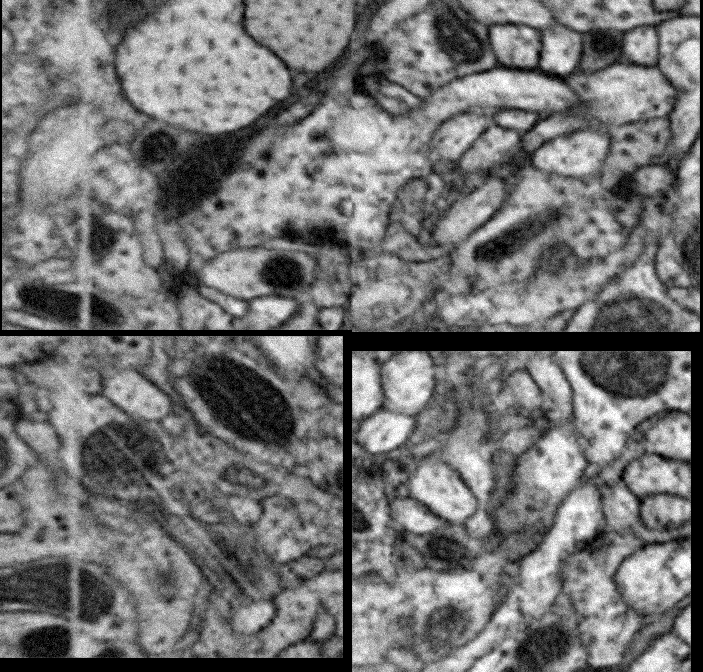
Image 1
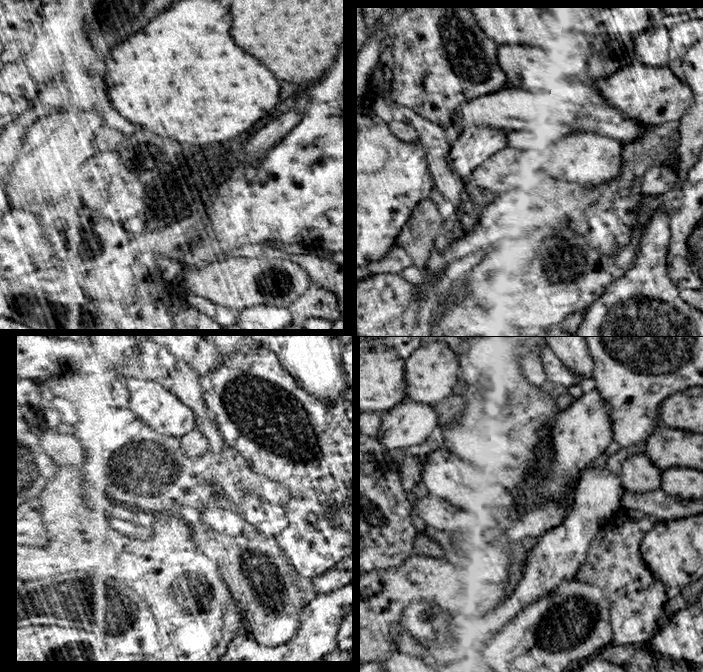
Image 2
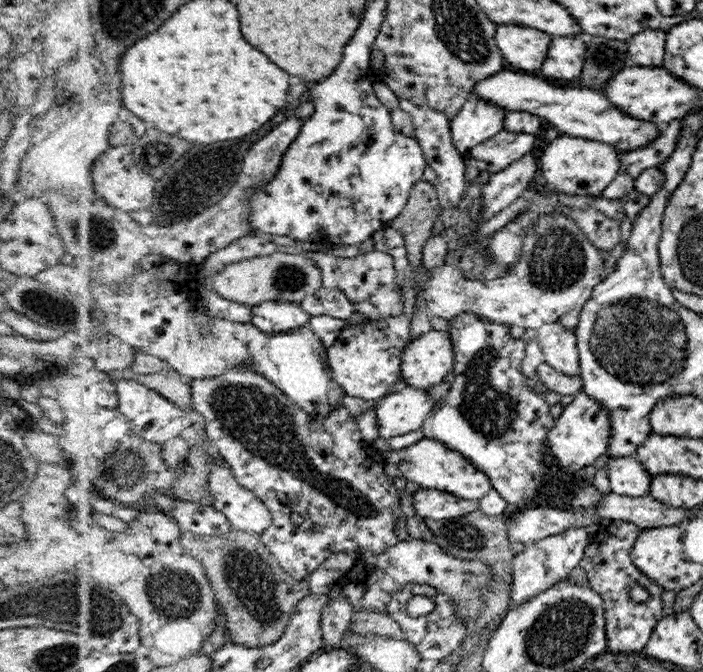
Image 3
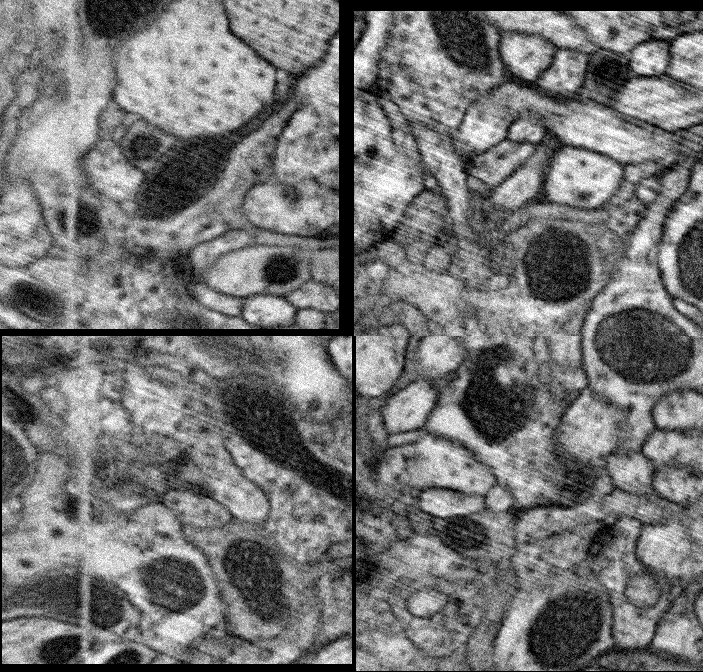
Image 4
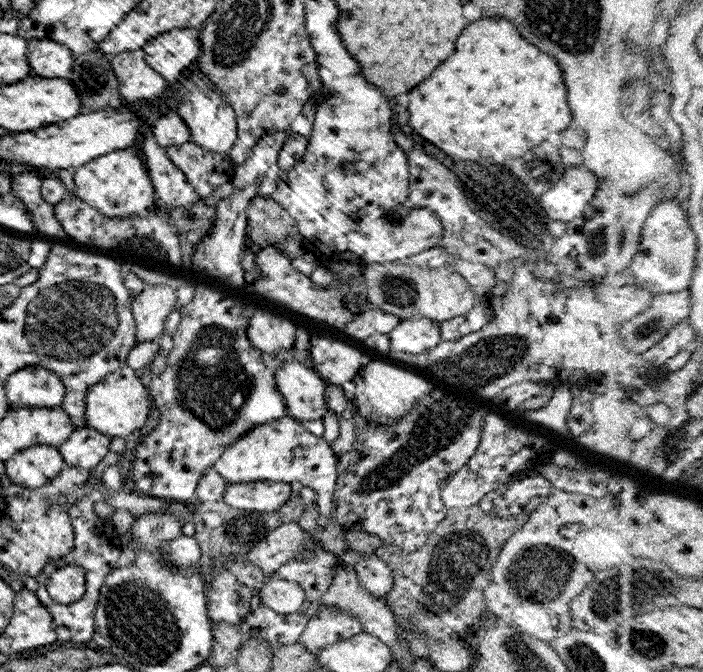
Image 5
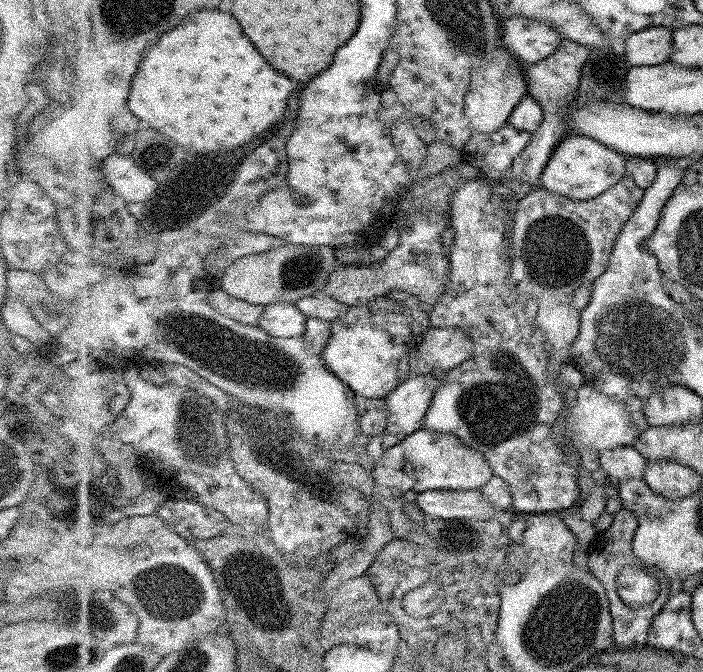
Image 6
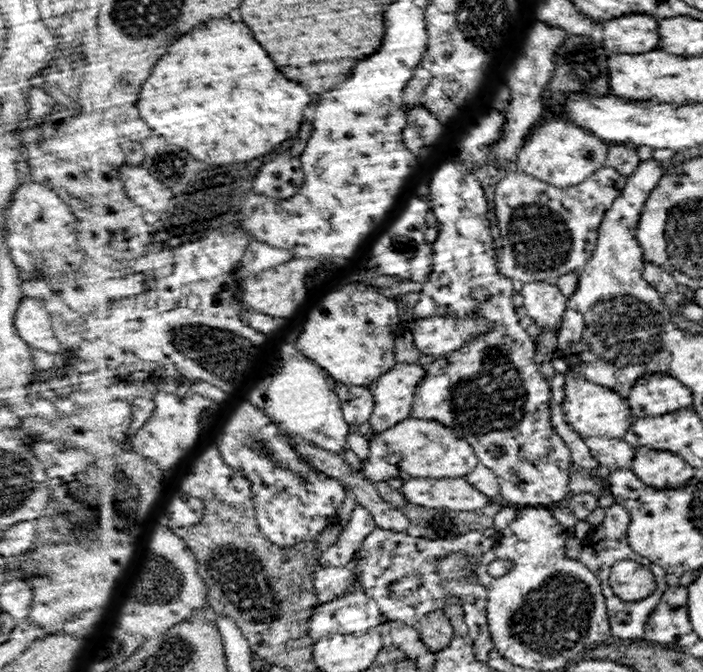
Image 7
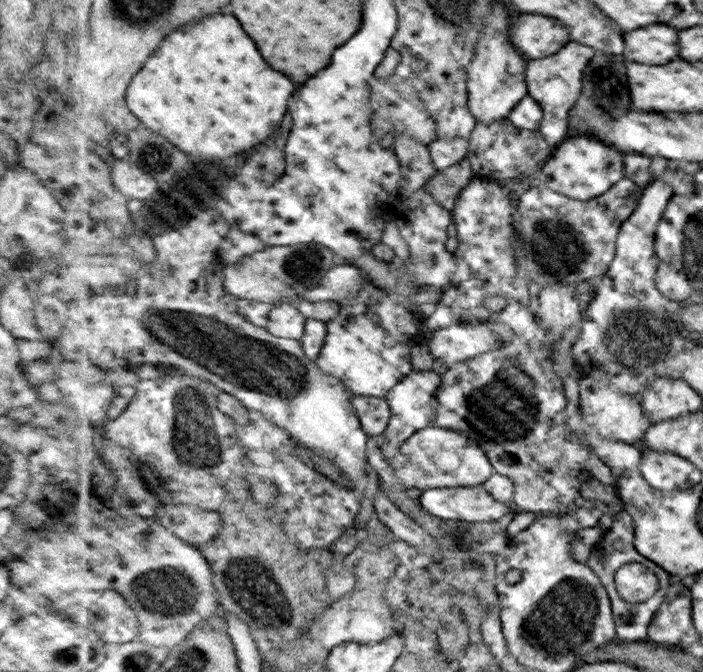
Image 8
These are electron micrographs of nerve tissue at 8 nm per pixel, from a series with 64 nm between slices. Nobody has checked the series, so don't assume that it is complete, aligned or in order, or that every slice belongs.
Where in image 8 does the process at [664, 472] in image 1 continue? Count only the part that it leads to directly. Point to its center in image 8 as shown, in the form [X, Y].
[694, 435]

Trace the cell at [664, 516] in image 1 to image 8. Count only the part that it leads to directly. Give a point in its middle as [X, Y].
[662, 469]

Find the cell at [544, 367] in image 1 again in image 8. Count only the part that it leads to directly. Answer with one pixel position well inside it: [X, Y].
[561, 303]

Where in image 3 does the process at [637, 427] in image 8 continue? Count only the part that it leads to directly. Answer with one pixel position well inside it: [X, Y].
[583, 433]

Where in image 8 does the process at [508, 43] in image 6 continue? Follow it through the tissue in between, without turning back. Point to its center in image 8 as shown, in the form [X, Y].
[540, 37]

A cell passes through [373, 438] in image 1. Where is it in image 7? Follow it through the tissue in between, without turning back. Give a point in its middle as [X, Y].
[395, 395]

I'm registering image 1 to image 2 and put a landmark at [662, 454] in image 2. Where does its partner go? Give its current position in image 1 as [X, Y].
[640, 478]

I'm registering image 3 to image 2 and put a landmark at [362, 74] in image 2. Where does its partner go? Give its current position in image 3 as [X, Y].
[358, 56]

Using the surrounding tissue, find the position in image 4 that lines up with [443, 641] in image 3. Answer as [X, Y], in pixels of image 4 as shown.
[447, 639]

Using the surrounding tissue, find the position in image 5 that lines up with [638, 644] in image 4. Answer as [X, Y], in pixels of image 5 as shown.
[70, 641]

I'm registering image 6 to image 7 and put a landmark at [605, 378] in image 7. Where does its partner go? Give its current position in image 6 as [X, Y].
[618, 387]

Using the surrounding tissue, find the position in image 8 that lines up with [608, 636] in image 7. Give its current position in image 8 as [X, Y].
[613, 639]

